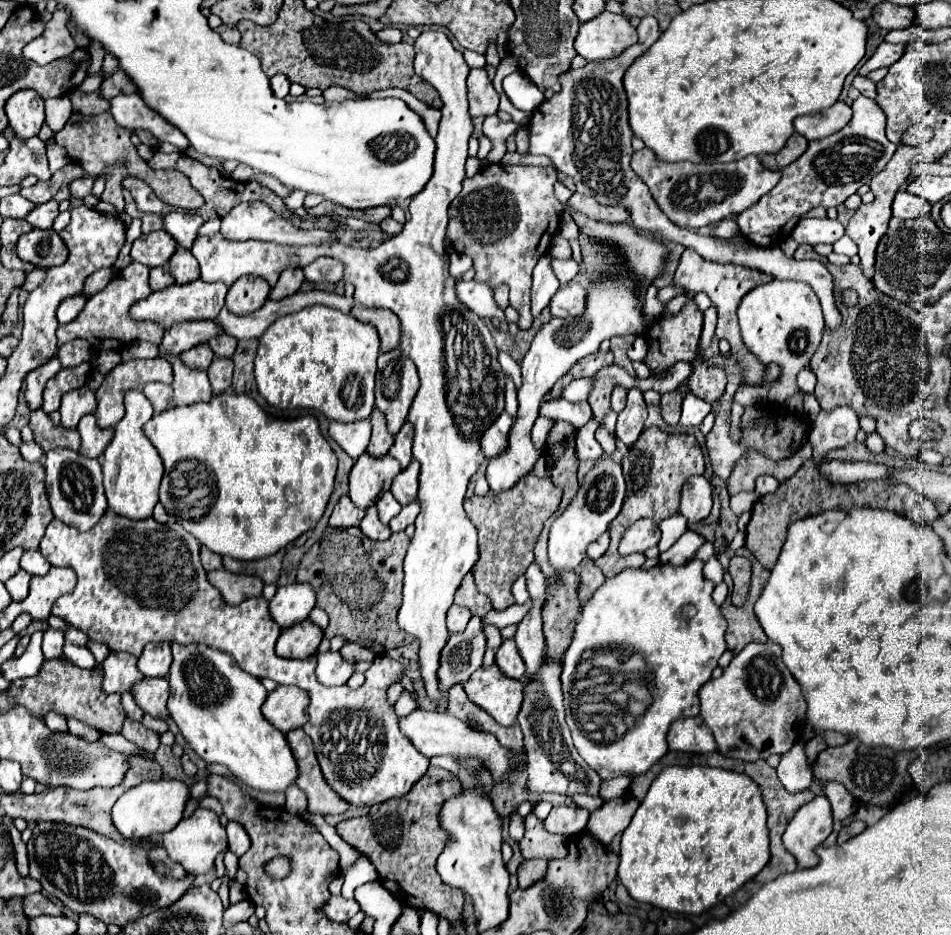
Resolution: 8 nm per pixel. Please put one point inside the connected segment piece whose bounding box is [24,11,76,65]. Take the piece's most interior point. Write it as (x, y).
(55, 42)

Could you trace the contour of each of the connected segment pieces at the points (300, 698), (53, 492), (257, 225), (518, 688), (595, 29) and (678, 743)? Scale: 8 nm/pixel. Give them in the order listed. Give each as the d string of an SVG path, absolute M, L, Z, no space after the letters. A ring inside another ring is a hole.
M276 687L262 705L264 717L282 733L302 727L308 721L308 693L298 687Z
M52 449L46 453L46 493L52 513L62 523L76 527L78 531L92 529L104 511L108 509L104 487L102 487L102 467L96 459L86 459L70 449Z
M238 203L236 207L232 207L232 211L228 211L228 215L222 217L220 233L236 241L262 239L262 241L274 241L274 243L286 243L286 245L318 245L334 237L332 233L322 229L310 229L310 231L296 229L288 219L284 219L282 215L276 215L276 211L272 211L266 203Z
M496 665L494 667L480 667L472 673L472 677L464 683L464 691L472 703L476 703L480 709L484 709L490 717L494 717L500 725L510 727L516 723L516 715L522 705L522 681L514 681L506 677Z
M600 13L590 23L580 25L574 49L586 61L604 61L622 55L638 39L636 29L624 15Z
M700 717L678 719L672 723L668 733L668 745L672 751L682 753L712 753L716 751L716 741L710 729Z

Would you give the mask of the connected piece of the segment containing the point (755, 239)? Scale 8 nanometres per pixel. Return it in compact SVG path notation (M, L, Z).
M860 95L852 103L852 111L854 115L846 127L830 137L810 141L804 155L800 155L796 163L784 167L780 183L754 207L742 211L736 217L740 233L750 243L756 243L758 247L772 247L782 243L786 237L790 237L792 229L804 213L818 205L826 209L842 205L846 197L856 193L864 183L870 183L870 179L886 167L896 151L896 145L886 139L884 111L874 99L868 99L864 95Z

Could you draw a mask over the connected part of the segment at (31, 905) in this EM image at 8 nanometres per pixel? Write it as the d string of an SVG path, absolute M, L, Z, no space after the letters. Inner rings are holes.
M35 893L24 898L23 911L31 919L40 915L62 915L61 908L55 905L51 899Z

